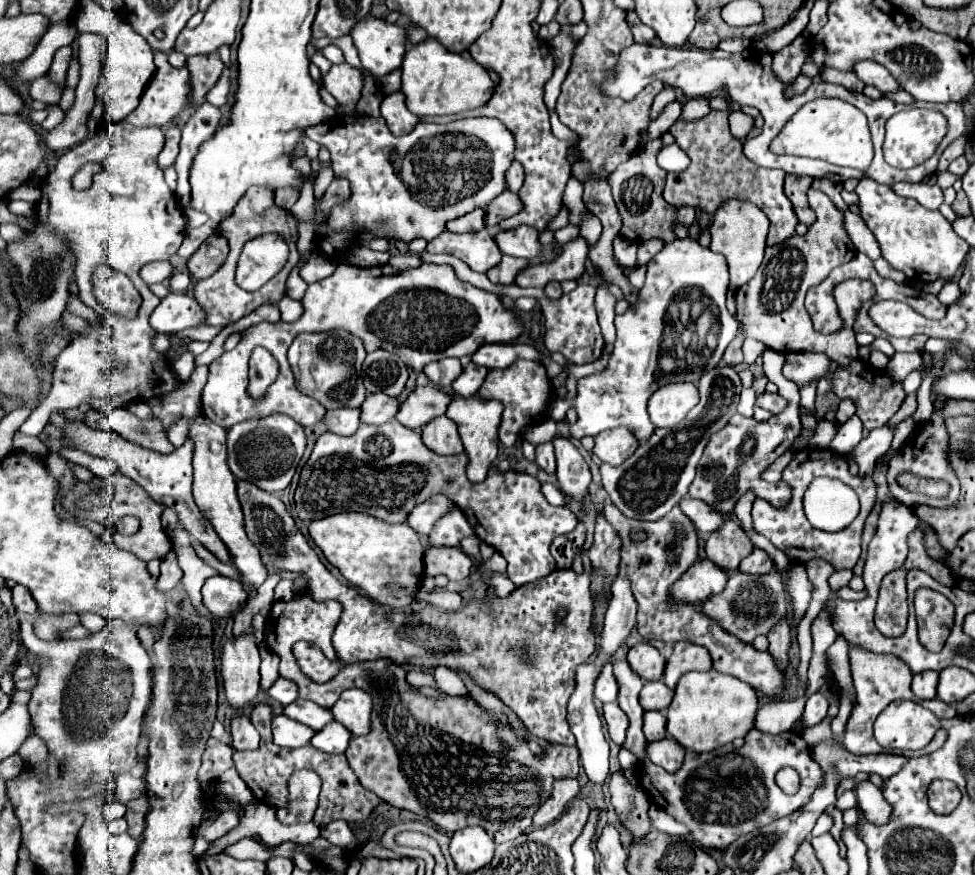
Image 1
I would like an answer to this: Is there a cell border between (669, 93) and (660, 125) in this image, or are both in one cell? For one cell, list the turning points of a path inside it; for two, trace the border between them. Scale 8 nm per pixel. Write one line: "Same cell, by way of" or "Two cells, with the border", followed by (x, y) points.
Two cells, with the border (652, 121), (665, 109), (667, 104), (680, 98)

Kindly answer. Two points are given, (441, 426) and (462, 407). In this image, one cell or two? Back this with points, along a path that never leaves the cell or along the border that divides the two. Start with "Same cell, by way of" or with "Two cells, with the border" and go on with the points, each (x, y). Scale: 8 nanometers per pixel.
Two cells, with the border (446, 414), (458, 426), (458, 433), (464, 453)

